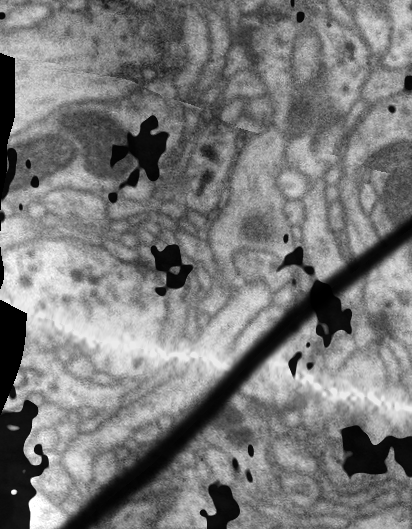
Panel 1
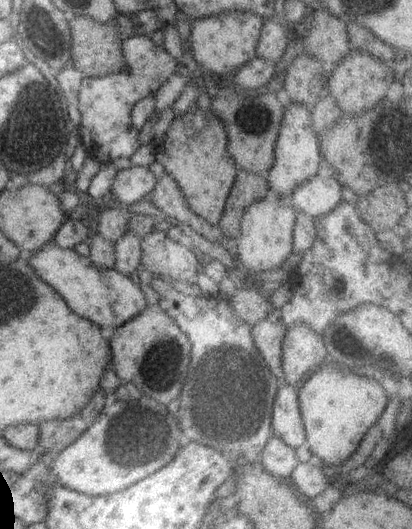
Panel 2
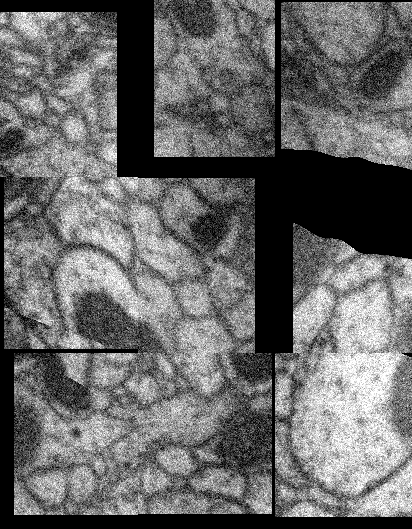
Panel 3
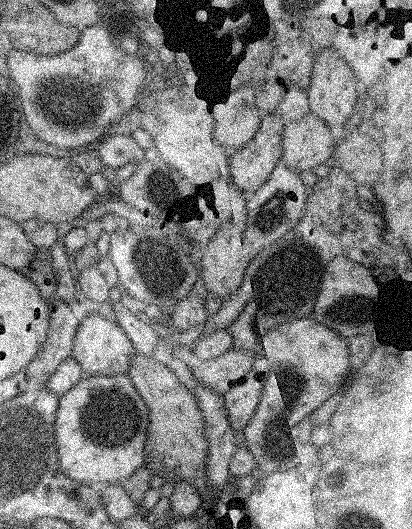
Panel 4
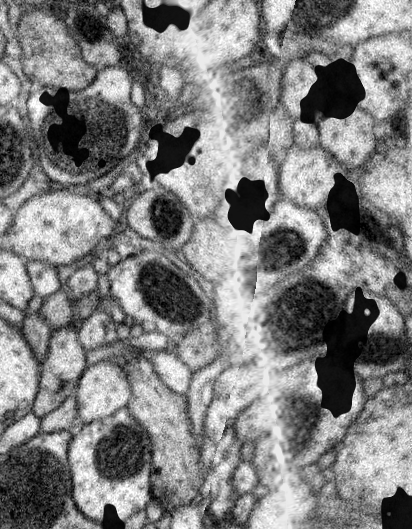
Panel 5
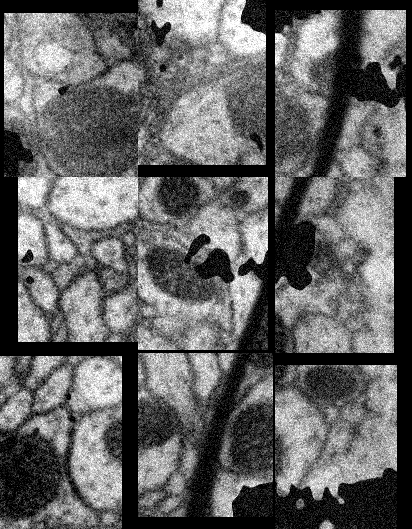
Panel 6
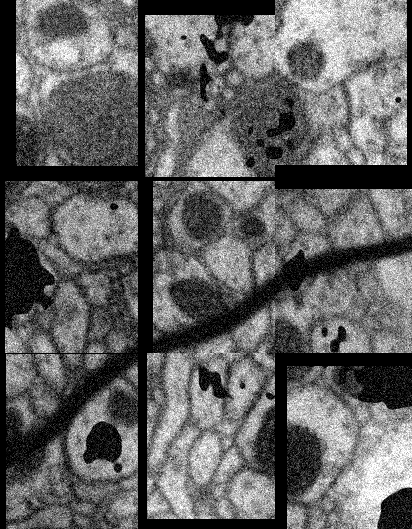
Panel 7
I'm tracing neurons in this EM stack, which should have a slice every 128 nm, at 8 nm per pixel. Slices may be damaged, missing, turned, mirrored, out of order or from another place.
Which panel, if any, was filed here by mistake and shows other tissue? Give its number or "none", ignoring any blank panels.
1

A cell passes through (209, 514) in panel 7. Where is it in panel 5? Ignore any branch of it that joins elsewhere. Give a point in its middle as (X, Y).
(226, 458)

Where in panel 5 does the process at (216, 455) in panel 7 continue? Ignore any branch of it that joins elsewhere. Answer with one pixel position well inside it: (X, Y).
(187, 525)

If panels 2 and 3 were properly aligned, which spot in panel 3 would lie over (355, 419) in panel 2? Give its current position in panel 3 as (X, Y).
(332, 31)

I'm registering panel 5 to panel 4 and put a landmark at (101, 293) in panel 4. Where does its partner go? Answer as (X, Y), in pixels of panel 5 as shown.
(111, 325)

